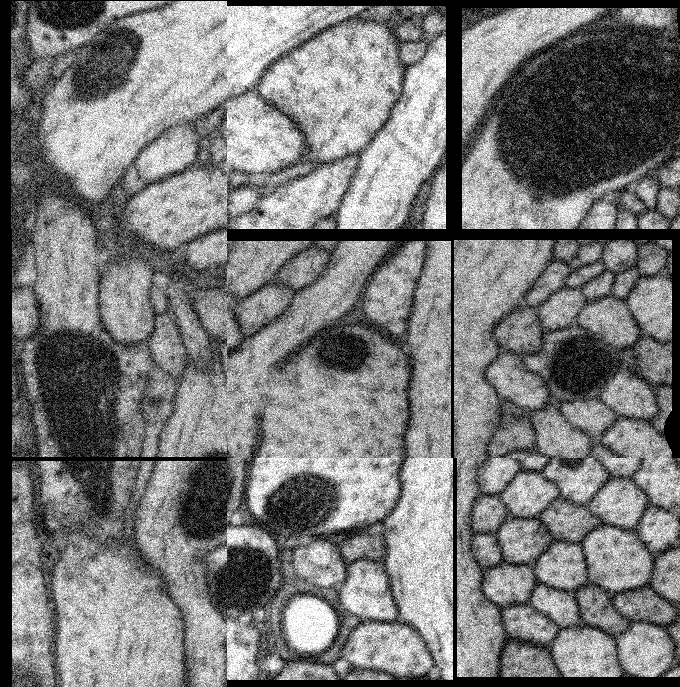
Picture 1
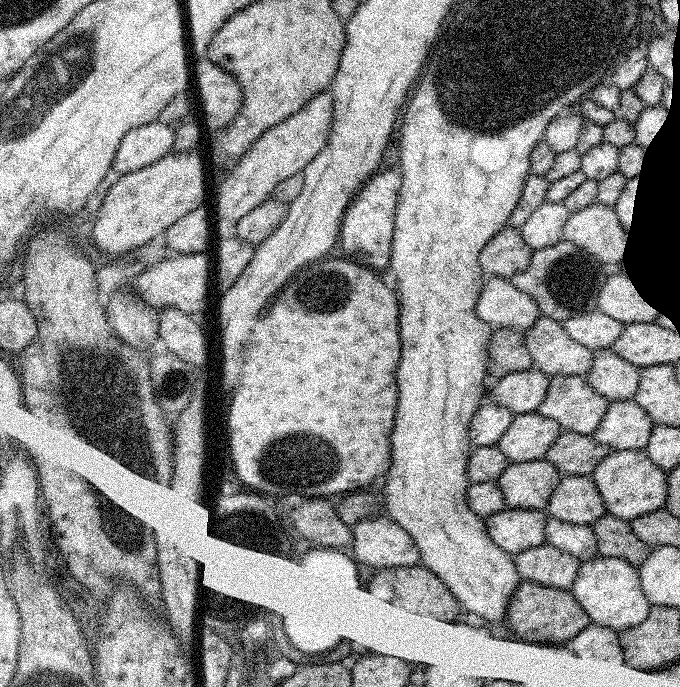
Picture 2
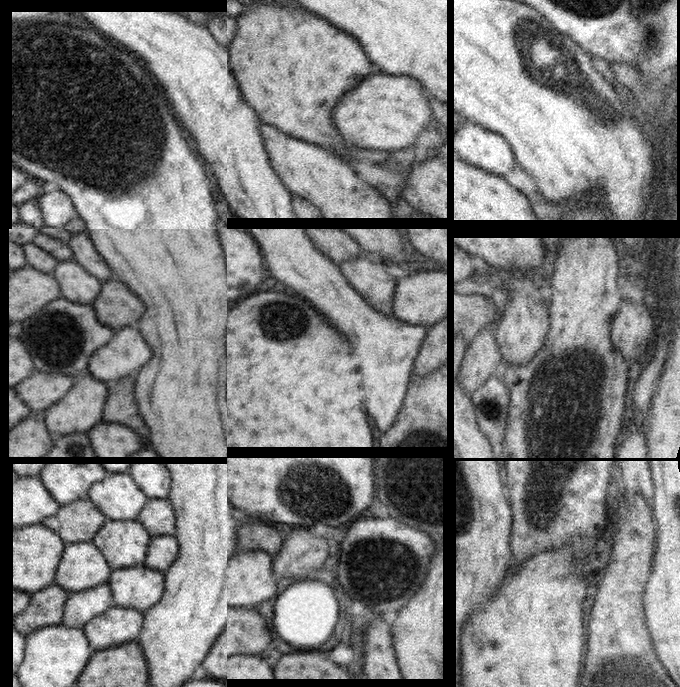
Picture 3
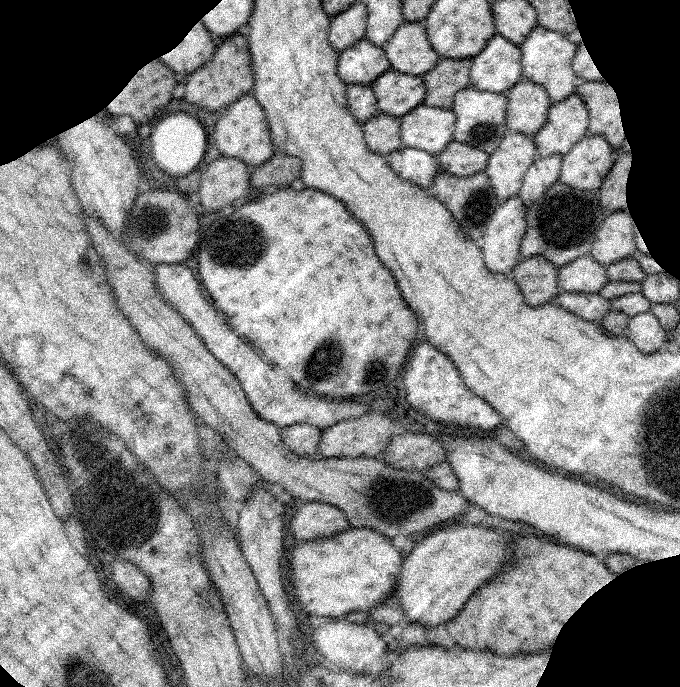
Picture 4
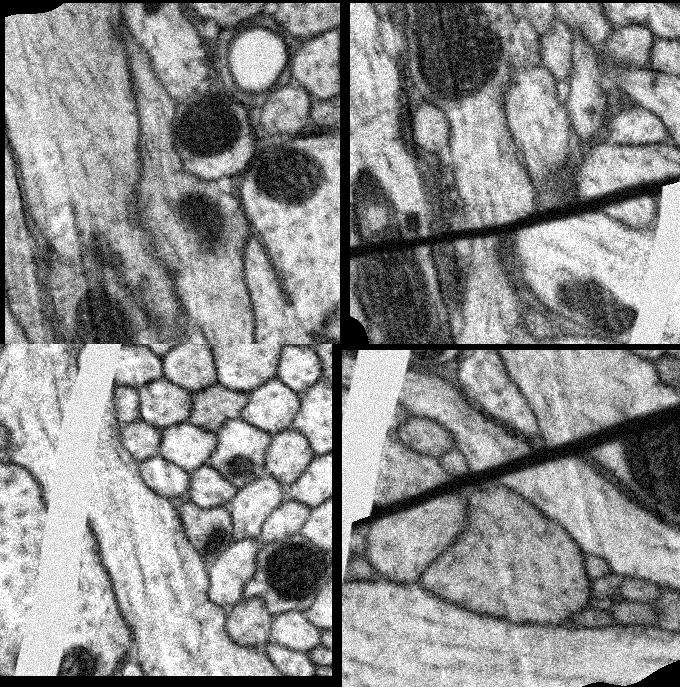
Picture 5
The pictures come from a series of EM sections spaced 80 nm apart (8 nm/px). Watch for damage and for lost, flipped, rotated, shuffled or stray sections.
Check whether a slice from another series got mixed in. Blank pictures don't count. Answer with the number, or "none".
none

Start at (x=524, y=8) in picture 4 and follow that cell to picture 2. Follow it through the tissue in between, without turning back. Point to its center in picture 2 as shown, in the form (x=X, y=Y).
(x=668, y=445)

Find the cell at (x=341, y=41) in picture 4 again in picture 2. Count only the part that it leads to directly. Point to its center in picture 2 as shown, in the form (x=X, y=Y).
(x=551, y=567)

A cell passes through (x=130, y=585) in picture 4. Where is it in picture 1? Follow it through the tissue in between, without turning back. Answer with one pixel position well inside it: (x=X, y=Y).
(x=20, y=312)

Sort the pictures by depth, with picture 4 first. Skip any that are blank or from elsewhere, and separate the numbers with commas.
4, 5, 1, 3, 2

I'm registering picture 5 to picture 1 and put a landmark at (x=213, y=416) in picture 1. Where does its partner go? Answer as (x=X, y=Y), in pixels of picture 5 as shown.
(x=227, y=304)

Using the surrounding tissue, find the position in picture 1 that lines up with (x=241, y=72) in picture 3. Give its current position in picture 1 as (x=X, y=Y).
(x=385, y=99)

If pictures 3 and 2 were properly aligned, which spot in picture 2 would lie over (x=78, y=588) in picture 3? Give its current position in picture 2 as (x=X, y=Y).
(x=580, y=522)

